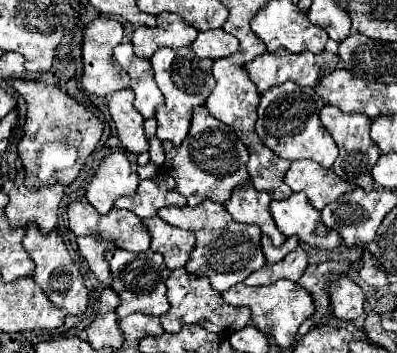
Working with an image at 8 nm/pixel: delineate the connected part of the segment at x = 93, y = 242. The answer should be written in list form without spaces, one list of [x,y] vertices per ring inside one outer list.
[[[93,235],[77,237],[77,245],[79,245],[81,255],[83,255],[85,261],[89,263],[89,269],[93,271],[93,275],[95,275],[105,287],[109,287],[113,279],[111,279],[109,263],[105,261],[103,255],[105,255],[105,251],[115,249],[115,245],[111,245],[111,241],[103,241],[101,237],[93,237]]]

